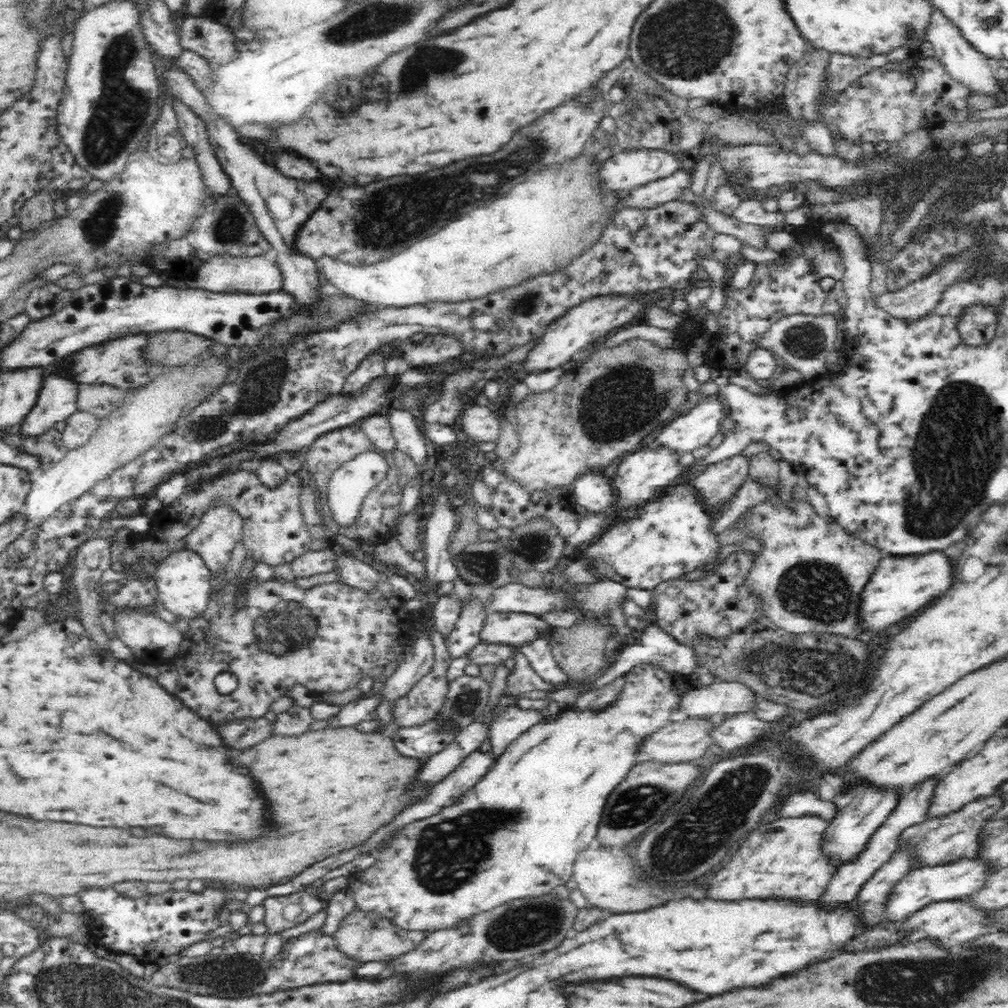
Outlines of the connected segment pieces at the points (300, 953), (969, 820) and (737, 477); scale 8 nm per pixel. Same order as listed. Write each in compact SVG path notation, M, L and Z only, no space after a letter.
M317 929L311 930L306 934L300 934L296 938L288 938L286 942L278 944L278 955L274 960L264 960L258 954L224 954L221 956L210 956L201 954L198 950L191 951L185 955L180 955L168 964L160 965L158 971L152 974L151 982L158 986L170 986L192 994L203 994L220 998L240 998L254 996L256 994L270 994L273 991L284 989L297 989L301 986L319 985L331 982L346 982L348 978L354 978L354 968L360 963L351 961L342 952L335 949L332 935L326 935Z
M998 794L989 797L980 797L975 801L965 804L961 810L934 817L920 822L920 824L912 824L908 828L904 828L898 836L898 846L896 851L906 849L912 857L910 868L915 869L925 866L940 866L951 863L963 858L972 859L976 850L978 850L978 832L984 826L988 816L996 814L1000 811L1002 799Z
M747 453L708 464L695 478L687 481L700 495L702 509L716 518L726 507L741 499L740 492L749 484L749 459Z

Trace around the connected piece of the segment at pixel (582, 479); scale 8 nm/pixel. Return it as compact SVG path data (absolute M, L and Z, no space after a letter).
M595 470L580 474L568 491L572 504L584 506L589 512L608 510L614 500L609 473Z

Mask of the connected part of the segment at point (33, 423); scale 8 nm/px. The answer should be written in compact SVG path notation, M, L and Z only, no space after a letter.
M52 373L45 377L36 404L22 420L18 435L40 436L54 427L56 422L72 416L76 406L78 384L68 379L64 373Z

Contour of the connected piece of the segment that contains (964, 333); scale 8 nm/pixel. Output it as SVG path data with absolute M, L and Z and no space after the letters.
M974 305L967 308L959 320L959 338L972 346L988 343L995 338L996 320L1000 312L994 313L992 307Z

